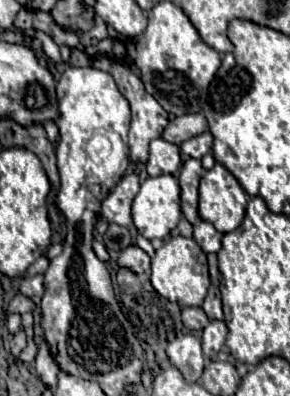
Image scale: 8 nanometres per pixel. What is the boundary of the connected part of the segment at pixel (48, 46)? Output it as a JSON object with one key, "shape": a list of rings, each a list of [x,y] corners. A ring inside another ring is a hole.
{"shape":[[[36,31],[35,38],[40,40],[43,51],[52,62],[55,64],[62,63],[59,46],[53,41],[50,36],[46,35],[42,31]]]}

